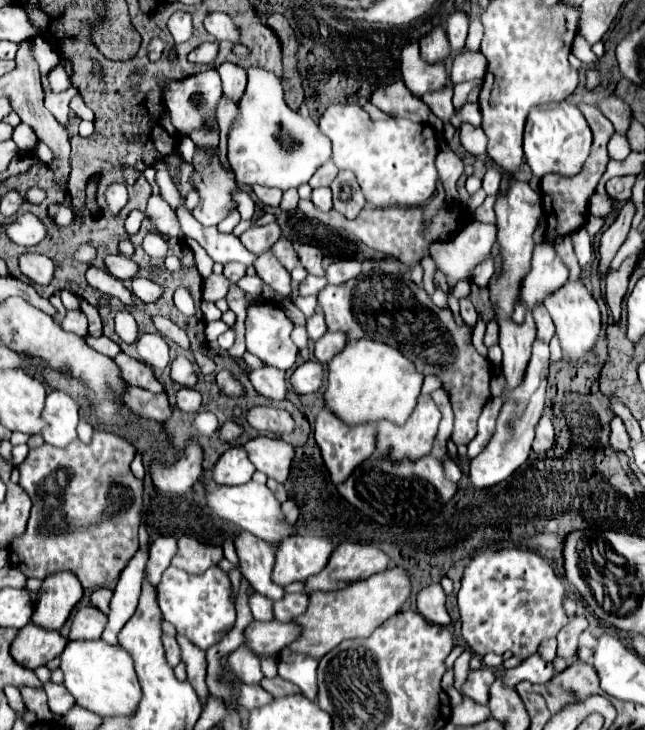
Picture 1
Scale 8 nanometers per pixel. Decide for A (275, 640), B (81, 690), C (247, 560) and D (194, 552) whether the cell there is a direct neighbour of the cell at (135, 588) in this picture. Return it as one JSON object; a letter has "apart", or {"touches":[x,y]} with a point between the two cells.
{"A":"apart","B":{"touches":[108,641]},"C":"apart","D":"apart"}

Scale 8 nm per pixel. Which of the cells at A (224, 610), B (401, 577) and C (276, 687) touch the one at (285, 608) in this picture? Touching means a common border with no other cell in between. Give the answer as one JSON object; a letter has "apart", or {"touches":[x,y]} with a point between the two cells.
{"A":"apart","B":{"touches":[305,610]},"C":"apart"}

